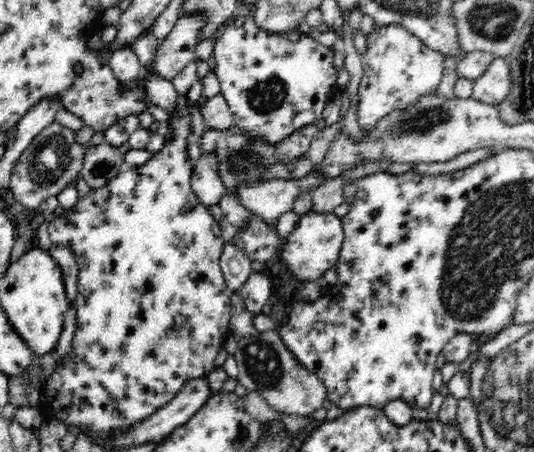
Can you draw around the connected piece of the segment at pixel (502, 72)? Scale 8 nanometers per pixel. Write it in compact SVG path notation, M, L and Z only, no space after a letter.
M501 57L489 62L489 68L474 80L472 97L475 100L497 105L511 92L511 71L509 63Z

